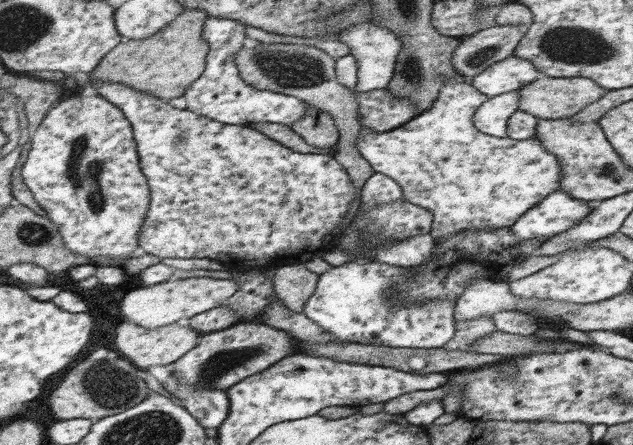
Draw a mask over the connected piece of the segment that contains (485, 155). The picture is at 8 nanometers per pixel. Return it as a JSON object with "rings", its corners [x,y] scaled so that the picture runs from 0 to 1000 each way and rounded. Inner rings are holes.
{"rings":[[[810,126],[785,135],[741,180],[717,162],[695,200],[695,213],[679,245],[618,294],[583,301],[569,297],[561,319],[562,335],[592,389],[605,389],[626,407],[643,454],[684,479],[678,526],[687,542],[731,517],[804,512],[864,436],[885,427],[885,371],[845,303],[826,317],[814,317],[806,308],[784,310],[754,294],[747,276],[749,256],[769,220],[820,202],[853,169],[853,160],[836,137]]]}

